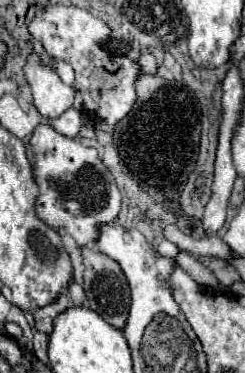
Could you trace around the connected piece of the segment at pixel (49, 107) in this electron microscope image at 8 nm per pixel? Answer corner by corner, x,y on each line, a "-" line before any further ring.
36,53
26,57
24,75
32,89
32,103
44,119
54,119
74,105
74,89
62,83
50,65
36,61

